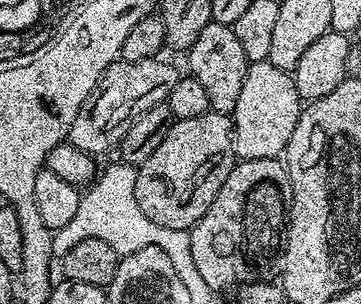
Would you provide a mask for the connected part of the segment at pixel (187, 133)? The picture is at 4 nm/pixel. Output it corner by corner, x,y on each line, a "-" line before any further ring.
210,110
199,114
199,118
174,120
167,130
167,138
137,168
135,202
139,202
139,210
151,222
167,226
167,230
186,231
207,214
234,163
232,115

